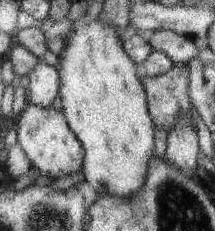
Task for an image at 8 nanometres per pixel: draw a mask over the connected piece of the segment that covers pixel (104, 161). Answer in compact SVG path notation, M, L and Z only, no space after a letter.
M101 19L88 25L75 24L75 33L69 37L69 45L65 55L60 58L61 97L64 112L67 114L71 127L77 137L86 146L86 160L83 169L86 181L101 197L115 195L115 197L133 197L143 189L147 181L147 167L151 165L151 155L155 149L153 139L153 122L147 113L147 101L141 81L141 70L138 65L121 49L117 43L117 33L111 25L103 23Z

